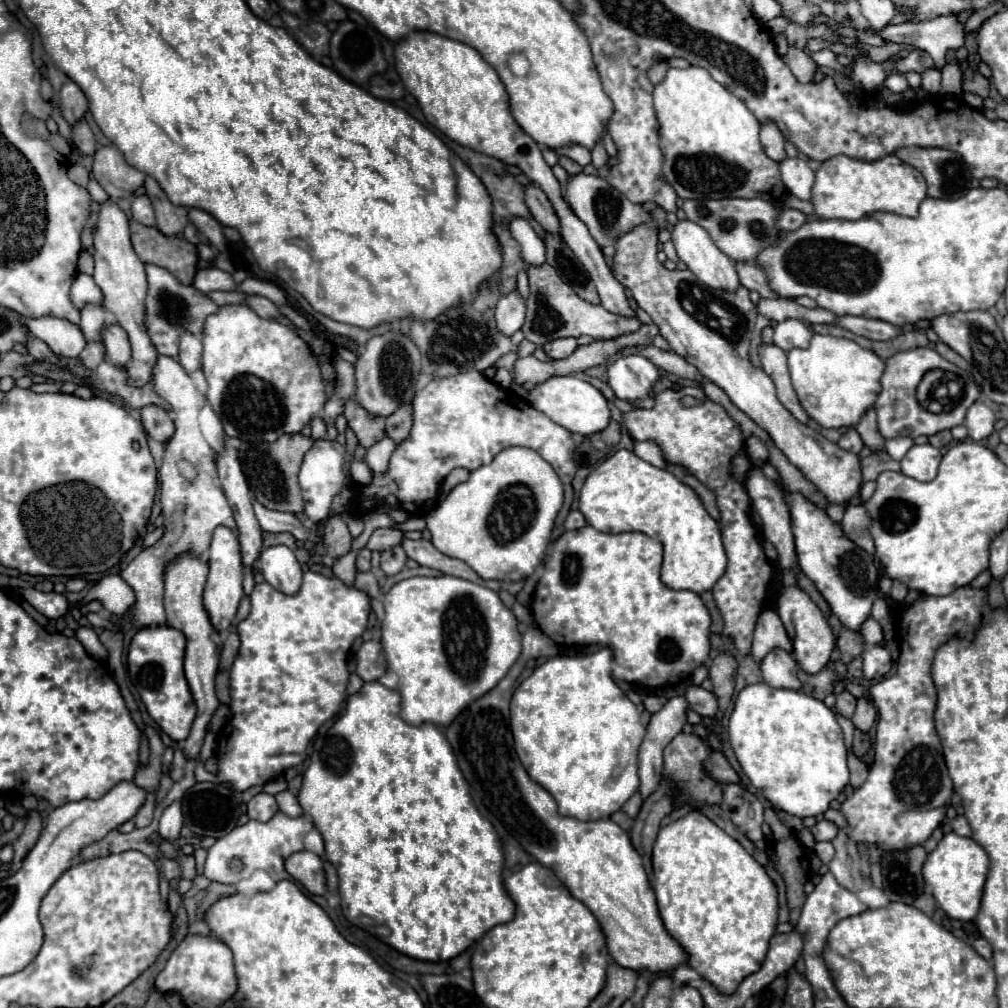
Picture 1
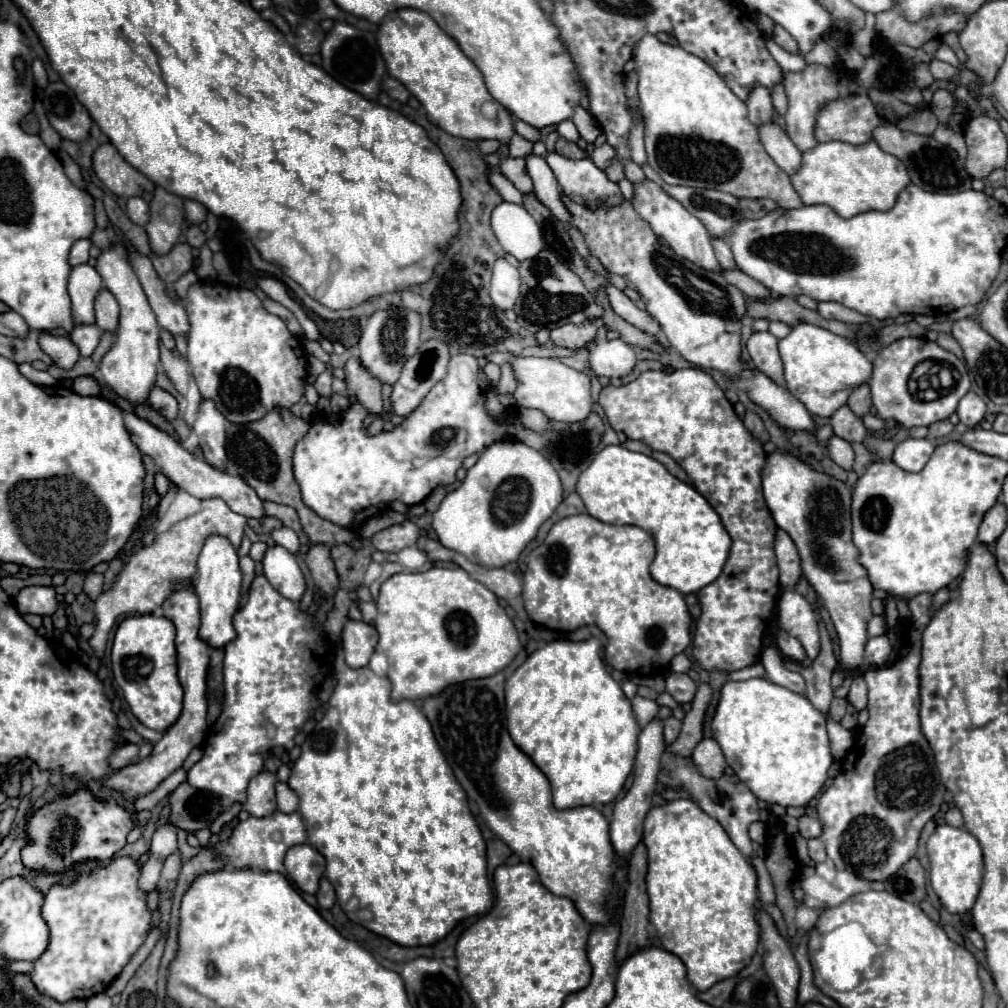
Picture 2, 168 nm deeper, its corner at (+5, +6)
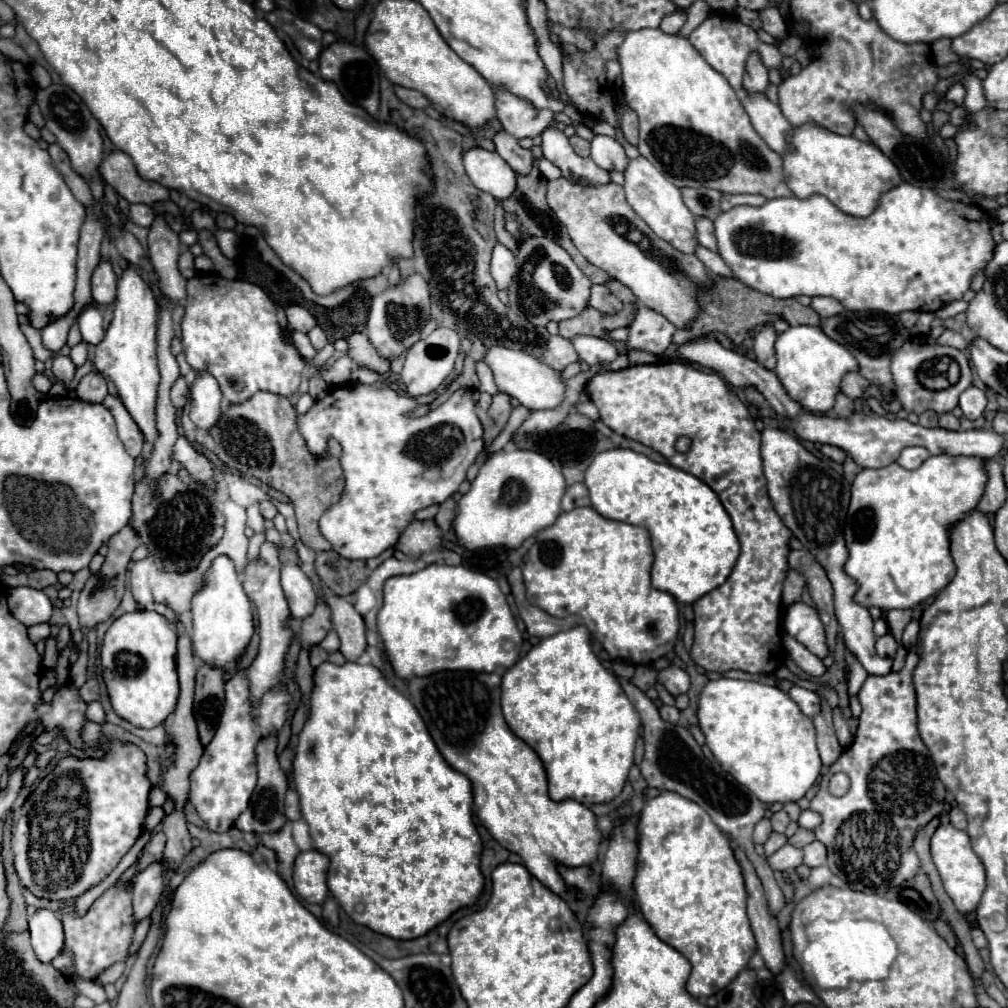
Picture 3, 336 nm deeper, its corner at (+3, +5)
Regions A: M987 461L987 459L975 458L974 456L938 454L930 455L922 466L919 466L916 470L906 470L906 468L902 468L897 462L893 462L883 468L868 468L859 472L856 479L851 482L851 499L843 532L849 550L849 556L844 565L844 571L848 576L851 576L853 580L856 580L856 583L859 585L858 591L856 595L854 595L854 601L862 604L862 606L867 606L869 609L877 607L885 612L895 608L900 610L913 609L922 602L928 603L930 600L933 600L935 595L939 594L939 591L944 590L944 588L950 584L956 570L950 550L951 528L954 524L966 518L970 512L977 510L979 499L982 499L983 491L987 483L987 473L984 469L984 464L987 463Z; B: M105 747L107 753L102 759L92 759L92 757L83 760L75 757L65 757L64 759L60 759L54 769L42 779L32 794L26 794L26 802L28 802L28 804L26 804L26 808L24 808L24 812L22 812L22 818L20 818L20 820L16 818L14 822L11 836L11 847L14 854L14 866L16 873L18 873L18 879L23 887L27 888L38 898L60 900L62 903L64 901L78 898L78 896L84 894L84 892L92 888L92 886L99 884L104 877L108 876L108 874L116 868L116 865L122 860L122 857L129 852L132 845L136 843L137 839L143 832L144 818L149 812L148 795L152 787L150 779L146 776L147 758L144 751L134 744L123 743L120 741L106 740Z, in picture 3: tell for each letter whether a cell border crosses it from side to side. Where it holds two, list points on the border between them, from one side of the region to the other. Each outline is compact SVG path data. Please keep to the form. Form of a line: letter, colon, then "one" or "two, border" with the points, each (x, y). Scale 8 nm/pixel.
A: one
B: one

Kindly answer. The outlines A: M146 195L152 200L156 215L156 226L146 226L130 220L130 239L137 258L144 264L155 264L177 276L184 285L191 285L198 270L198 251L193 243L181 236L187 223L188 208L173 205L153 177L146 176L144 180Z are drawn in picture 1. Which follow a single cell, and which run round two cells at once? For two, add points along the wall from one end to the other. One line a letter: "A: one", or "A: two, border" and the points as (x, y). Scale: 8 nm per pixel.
A: two, border (155, 226), (167, 235), (180, 235)

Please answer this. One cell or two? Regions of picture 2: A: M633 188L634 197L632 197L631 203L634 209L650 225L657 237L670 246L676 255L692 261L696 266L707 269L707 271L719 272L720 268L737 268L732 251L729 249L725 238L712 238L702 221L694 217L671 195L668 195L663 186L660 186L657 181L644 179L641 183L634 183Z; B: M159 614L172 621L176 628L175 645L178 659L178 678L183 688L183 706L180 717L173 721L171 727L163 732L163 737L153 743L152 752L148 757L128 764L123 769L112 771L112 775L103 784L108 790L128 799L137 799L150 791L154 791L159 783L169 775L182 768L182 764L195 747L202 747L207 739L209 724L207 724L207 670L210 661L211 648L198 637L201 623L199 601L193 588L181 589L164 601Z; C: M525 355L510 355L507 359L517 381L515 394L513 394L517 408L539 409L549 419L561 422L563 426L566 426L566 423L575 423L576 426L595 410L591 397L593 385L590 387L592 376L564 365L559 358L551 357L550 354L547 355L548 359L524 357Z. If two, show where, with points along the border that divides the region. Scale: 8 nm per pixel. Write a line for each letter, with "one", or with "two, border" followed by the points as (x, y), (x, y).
A: two, border (713, 238), (711, 240), (712, 251), (721, 267)
B: one
C: one

